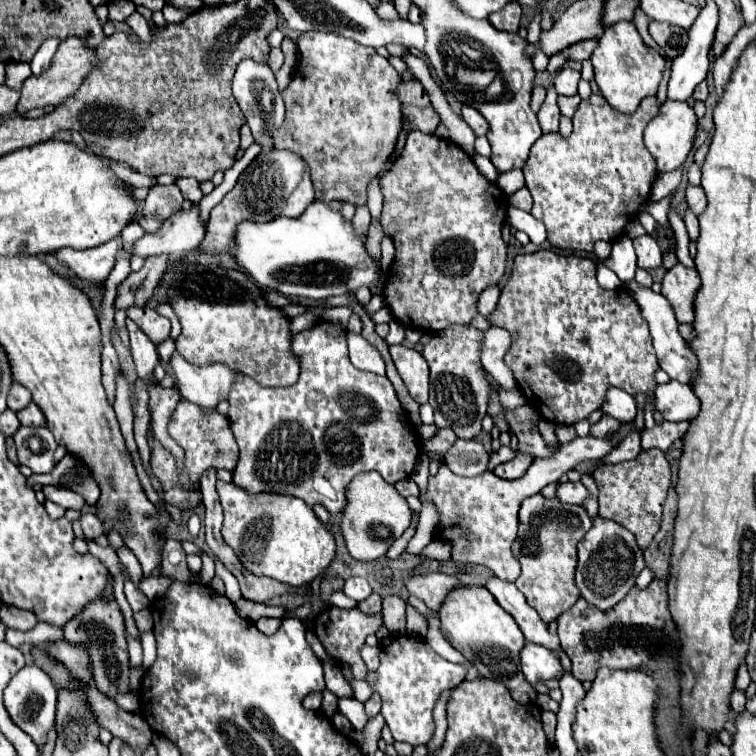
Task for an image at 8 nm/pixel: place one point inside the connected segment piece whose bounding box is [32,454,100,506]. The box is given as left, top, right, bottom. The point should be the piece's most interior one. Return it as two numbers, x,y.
69,472

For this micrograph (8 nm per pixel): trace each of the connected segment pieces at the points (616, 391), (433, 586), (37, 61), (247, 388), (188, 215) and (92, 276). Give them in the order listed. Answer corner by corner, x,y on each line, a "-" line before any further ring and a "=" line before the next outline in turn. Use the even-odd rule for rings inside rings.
610,388
606,394
606,400
600,408
604,414
616,418
618,422
632,422
636,416
636,400
628,392
620,388
=
414,574
404,580
404,586
410,596
420,598
430,610
438,610
446,594
460,586
460,580
448,574
=
48,38
48,40
42,42
42,46
38,48
36,56
34,56
32,62
30,62
34,76
38,76
38,74
42,74
44,70
50,68
50,62
52,62
52,58
54,58
54,54
56,54
58,44
60,44
60,40
56,40
56,38
=
316,322
312,328
296,334
292,340
290,350
300,360
300,378
294,386
264,388
244,374
232,382
232,390
228,394
228,420
240,448
240,458
232,474
232,482
236,486
248,494
270,492
298,496
308,506
322,504
328,514
336,516
346,506
344,490
356,474
376,470
390,484
396,484
412,474
420,454
420,438
410,422
406,422
408,418
402,412
392,382
384,376
354,368
344,340
346,330
342,326
332,322
-
318,396
324,396
326,400
320,406
=
198,208
178,210
164,222
164,226
156,234
144,234
140,240
132,244
130,254
148,258
152,254
172,254
180,256
186,250
196,248
204,240
204,226
198,220
=
114,238
110,242
104,242
88,250
62,248
56,252
56,258
64,266
68,266
68,270
76,278
90,284
102,284
108,278
110,270
114,268
118,248
120,248
120,242

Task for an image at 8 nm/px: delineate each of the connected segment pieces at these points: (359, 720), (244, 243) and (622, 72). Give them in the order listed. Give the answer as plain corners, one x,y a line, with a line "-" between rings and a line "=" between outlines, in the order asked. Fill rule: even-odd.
338,698
338,712
344,714
350,720
352,728
358,730
358,732
362,732
366,728
366,724
368,724
364,704
358,702
356,698
=
312,202
300,218
274,218
272,222
240,222
234,238
234,248
230,256
242,266
242,270
252,276
262,288
270,288
282,292
284,296
300,296
300,298
314,298
324,300
328,296
338,296
346,292
358,290
362,284
370,284
376,274
374,260
366,254
364,238
354,234
350,222
340,218
340,212
334,212
324,202
=
616,22
608,26
592,52
590,62
594,66
594,80
602,96
612,108
624,114
634,112
646,96
656,94
666,68
664,58
654,48
644,44
634,22

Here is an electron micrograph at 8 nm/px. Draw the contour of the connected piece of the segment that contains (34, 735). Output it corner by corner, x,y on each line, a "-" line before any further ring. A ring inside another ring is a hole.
26,664
6,686
4,706
12,722
20,730
24,730
36,742
38,748
42,748
48,738
48,732
54,728
54,712
56,712
56,686
52,684
50,676
36,664

